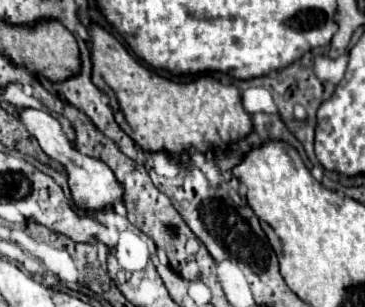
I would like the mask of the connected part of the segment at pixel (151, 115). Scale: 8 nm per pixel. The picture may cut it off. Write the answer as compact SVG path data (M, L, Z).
M89 23L87 27L89 33L89 49L91 49L91 71L93 75L101 75L103 81L115 91L119 107L125 115L125 121L131 127L129 137L145 151L167 151L171 153L175 159L179 159L189 147L199 149L201 153L207 149L227 149L229 143L245 137L253 123L251 123L251 115L245 113L243 105L241 105L241 93L235 85L223 85L221 81L217 81L215 77L203 75L197 77L195 81L185 81L185 83L177 83L171 81L167 77L159 77L157 73L153 73L151 69L147 69L145 65L141 65L109 31L105 31L101 25L97 23Z

